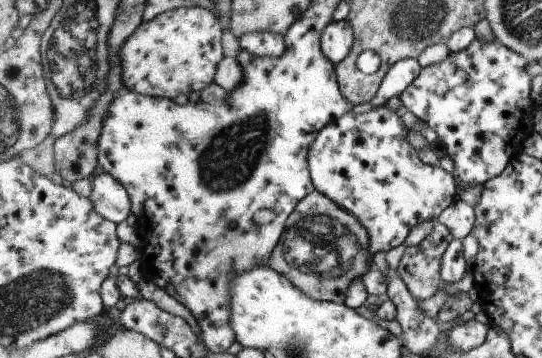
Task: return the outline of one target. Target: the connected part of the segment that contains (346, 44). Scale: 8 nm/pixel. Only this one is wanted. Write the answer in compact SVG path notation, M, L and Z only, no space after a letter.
M346 19L331 23L322 34L322 53L336 66L345 61L354 45L355 35Z

